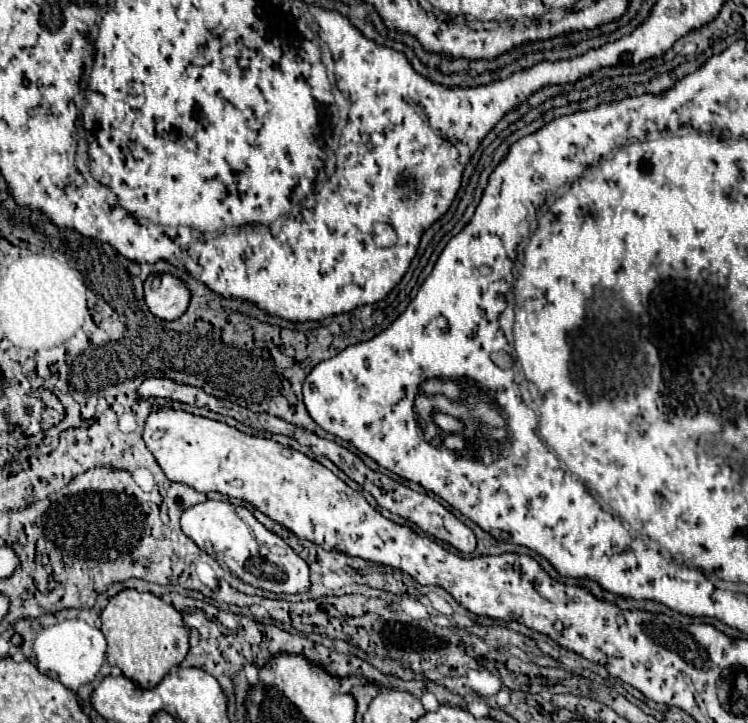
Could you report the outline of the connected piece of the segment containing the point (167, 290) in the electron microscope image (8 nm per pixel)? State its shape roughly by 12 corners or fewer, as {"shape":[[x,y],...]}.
{"shape":[[173,274],[145,280],[145,302],[161,320],[179,318],[191,300]]}

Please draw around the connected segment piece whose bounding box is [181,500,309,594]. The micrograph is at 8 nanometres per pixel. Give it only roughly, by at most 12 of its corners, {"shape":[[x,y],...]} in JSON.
{"shape":[[207,500],[181,528],[223,570],[275,592],[309,566],[247,508]]}

